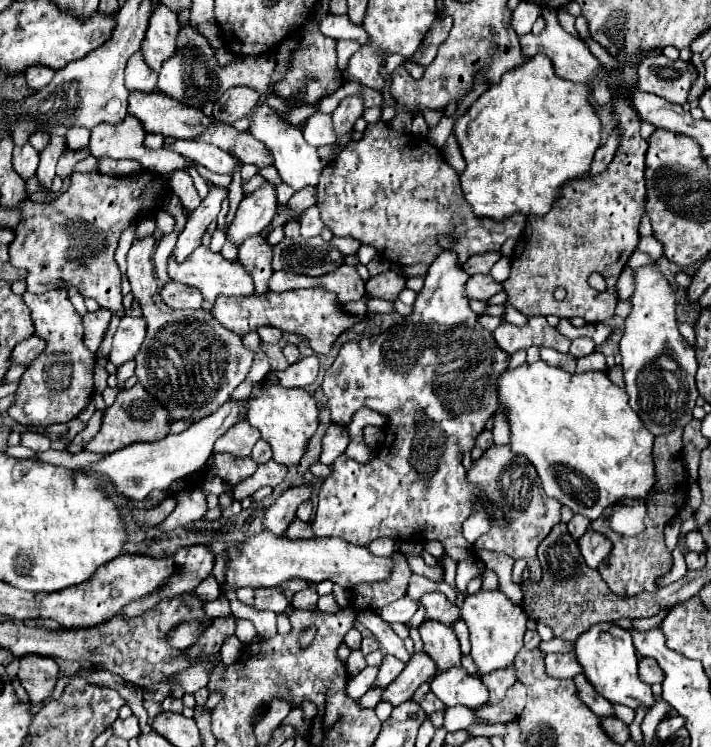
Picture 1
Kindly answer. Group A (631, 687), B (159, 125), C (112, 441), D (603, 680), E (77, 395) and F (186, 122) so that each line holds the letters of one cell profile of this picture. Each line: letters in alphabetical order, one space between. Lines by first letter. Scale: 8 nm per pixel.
A D
B F
C
E

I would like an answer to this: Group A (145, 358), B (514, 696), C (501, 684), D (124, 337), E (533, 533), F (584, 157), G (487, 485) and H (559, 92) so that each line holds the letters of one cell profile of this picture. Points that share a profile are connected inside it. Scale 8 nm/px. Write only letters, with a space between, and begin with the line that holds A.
A
B
C
D
E G
F H

